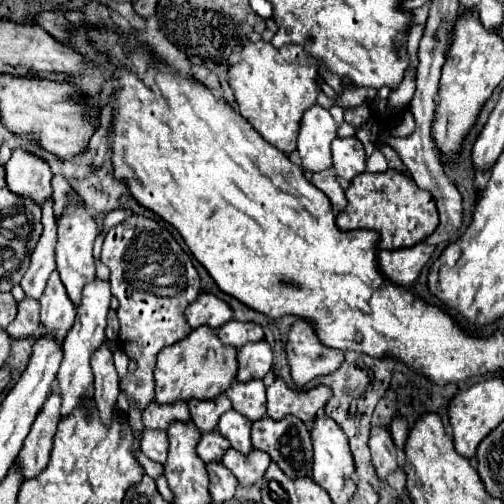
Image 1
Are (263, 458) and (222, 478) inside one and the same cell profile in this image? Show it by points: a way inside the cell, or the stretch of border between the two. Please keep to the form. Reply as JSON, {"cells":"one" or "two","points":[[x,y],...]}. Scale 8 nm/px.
{"cells":"two","points":[[221,461],[237,477],[237,480],[239,481],[240,485]]}

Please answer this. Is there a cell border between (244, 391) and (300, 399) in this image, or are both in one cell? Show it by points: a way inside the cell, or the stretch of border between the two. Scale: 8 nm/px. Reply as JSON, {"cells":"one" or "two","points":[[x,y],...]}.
{"cells":"two","points":[[266,388],[266,415]]}

